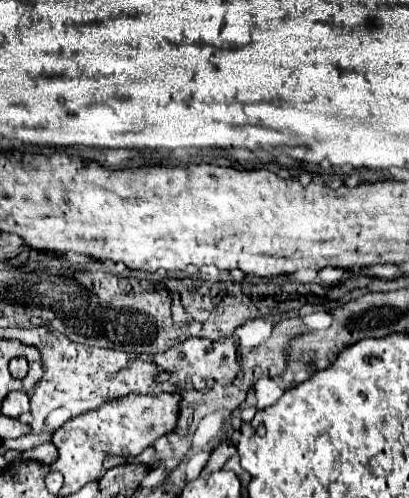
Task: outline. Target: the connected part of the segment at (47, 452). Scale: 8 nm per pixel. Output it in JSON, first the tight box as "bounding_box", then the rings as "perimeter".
{"bounding_box":[23,443,57,463],"perimeter":[[[43,443],[35,449],[29,449],[23,453],[23,459],[39,459],[41,463],[51,463],[53,457],[57,457],[57,449],[53,447],[53,443]]]}

